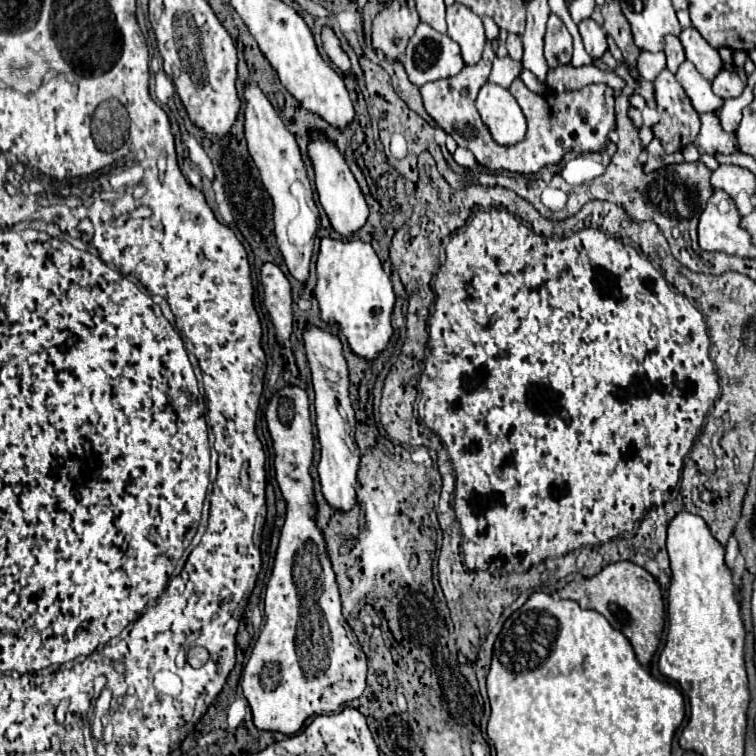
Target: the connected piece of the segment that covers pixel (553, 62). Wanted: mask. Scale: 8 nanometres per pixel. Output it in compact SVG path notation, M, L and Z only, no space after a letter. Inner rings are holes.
M556 14L548 18L548 28L544 36L544 56L550 68L568 64L572 58L572 36Z

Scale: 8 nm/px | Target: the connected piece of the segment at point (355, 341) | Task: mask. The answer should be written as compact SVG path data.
M322 238L320 254L316 262L318 282L316 298L320 304L322 320L330 326L336 326L342 336L348 338L348 344L354 354L374 360L380 350L386 348L392 336L392 308L394 292L388 274L382 270L382 264L370 242L360 238Z

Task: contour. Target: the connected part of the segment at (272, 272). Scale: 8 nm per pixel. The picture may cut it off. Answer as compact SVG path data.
M276 264L262 266L262 286L264 286L264 306L276 330L276 342L282 346L292 334L292 294L290 282Z

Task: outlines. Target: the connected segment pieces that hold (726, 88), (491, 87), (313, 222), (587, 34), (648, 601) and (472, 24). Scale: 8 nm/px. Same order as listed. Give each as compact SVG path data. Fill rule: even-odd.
M722 70L716 76L716 80L712 82L712 88L714 88L714 94L718 94L722 100L728 100L728 98L736 98L736 96L742 94L744 82L742 82L742 78L738 74Z
M486 82L478 92L476 108L498 144L516 144L524 138L524 114L506 88Z
M246 84L244 98L246 98L244 132L248 140L248 152L254 164L258 166L262 184L274 202L274 234L278 240L278 248L284 256L284 264L288 272L298 282L306 284L320 218L318 218L318 208L312 200L312 188L302 162L302 154L296 144L296 138L286 130L282 118L276 114L276 110L272 108L268 98L262 94L262 90L256 84Z
M592 18L582 20L582 24L578 24L578 30L582 34L586 52L592 58L600 58L606 52L606 48L608 48L608 44L606 44L606 32Z
M628 560L608 564L598 576L568 582L564 588L558 590L558 596L576 600L580 602L582 608L586 606L604 614L606 620L614 628L622 630L626 638L632 642L638 662L640 664L650 662L664 630L664 598L656 578L650 572L646 572L642 566Z
M454 2L446 12L448 36L456 40L462 48L462 58L466 64L476 64L482 58L482 50L486 44L482 18L474 14L468 6Z

